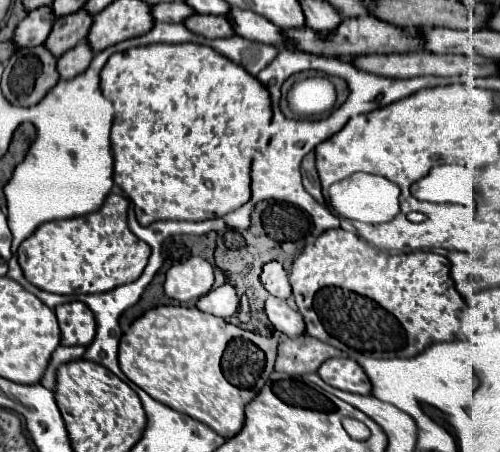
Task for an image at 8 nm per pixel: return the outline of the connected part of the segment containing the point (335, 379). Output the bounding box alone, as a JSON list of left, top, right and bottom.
[318,358,372,394]

